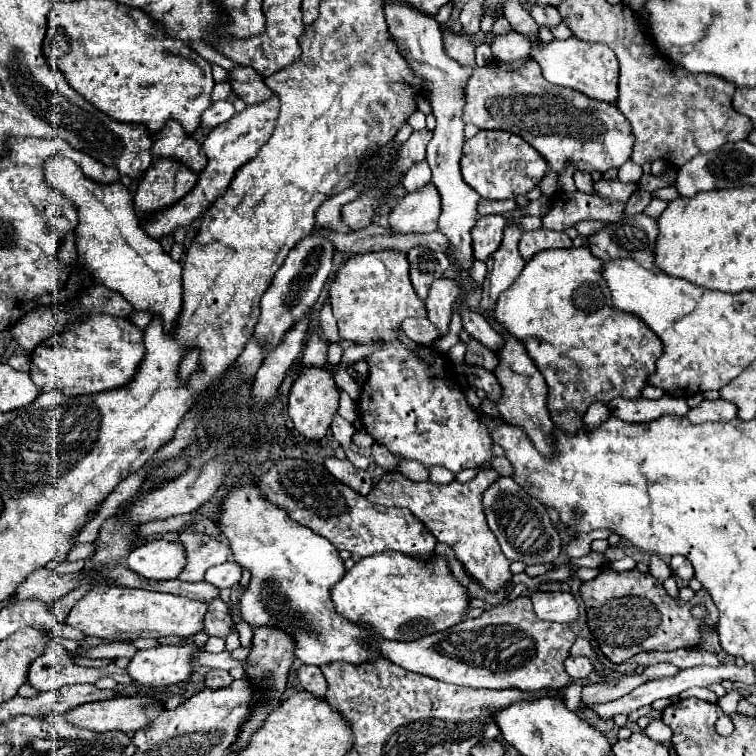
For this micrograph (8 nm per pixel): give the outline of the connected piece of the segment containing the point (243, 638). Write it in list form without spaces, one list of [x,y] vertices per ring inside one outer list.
[[[245,621],[238,623],[236,628],[239,632],[239,641],[242,647],[251,648],[252,647],[252,638],[253,638],[253,629]]]

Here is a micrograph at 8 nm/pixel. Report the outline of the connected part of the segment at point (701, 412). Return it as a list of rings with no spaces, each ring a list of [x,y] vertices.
[[[702,399],[702,403],[694,409],[688,411],[688,419],[690,423],[706,423],[706,421],[732,421],[736,419],[738,411],[736,405],[724,399],[716,399],[716,401],[708,401]]]

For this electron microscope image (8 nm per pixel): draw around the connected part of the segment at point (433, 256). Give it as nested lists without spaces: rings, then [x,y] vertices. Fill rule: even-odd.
[[[412,247],[408,253],[410,263],[410,279],[418,293],[418,297],[424,301],[428,297],[428,287],[434,279],[438,279],[450,265],[446,253],[432,251],[428,247]]]

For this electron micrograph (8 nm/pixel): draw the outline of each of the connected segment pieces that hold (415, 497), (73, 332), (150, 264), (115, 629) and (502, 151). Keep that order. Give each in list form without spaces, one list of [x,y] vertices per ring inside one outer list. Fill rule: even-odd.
[[[494,469],[478,471],[478,475],[468,483],[452,481],[448,485],[440,485],[432,481],[416,483],[406,479],[398,471],[390,471],[378,479],[378,483],[372,487],[366,499],[376,505],[410,509],[424,523],[424,527],[430,529],[430,533],[438,541],[444,541],[454,547],[456,557],[462,561],[466,571],[476,581],[480,581],[486,591],[498,591],[500,587],[506,585],[512,573],[510,573],[510,559],[506,559],[504,553],[500,551],[500,545],[494,533],[488,529],[488,523],[482,511],[482,491],[486,491],[486,487],[490,487],[490,483],[494,481],[496,481]]]
[[[106,313],[76,315],[70,325],[32,351],[30,377],[42,391],[60,391],[64,395],[86,395],[122,387],[134,377],[144,357],[142,337],[142,329],[130,319]]]
[[[54,155],[50,159],[46,159],[46,179],[50,185],[54,185],[56,189],[60,189],[70,201],[76,203],[78,211],[80,211],[80,223],[78,223],[78,255],[80,255],[80,263],[86,265],[86,269],[90,271],[90,275],[106,285],[108,289],[116,289],[120,291],[138,311],[154,311],[154,315],[162,317],[164,327],[170,331],[170,327],[176,325],[178,313],[180,313],[180,305],[182,305],[182,265],[176,263],[168,253],[162,251],[160,243],[156,239],[152,239],[150,235],[146,235],[140,227],[136,209],[134,209],[134,201],[132,195],[128,193],[128,189],[118,181],[114,185],[100,185],[90,181],[88,177],[84,177],[82,169],[78,165],[74,165],[70,159],[62,157],[62,155]]]
[[[96,585],[88,591],[68,613],[66,623],[70,627],[80,629],[88,637],[100,637],[106,640],[132,640],[142,638],[162,638],[168,635],[188,637],[202,631],[204,613],[208,603],[186,599],[184,595],[156,593],[146,589],[130,589],[130,587],[106,587]],[[118,632],[132,635],[116,635]]]
[[[482,129],[464,143],[462,155],[464,181],[484,199],[514,199],[532,191],[548,171],[546,159],[520,135],[500,129]]]

